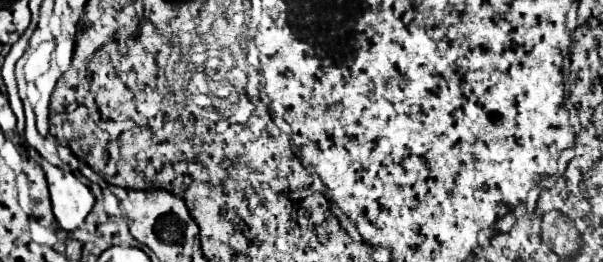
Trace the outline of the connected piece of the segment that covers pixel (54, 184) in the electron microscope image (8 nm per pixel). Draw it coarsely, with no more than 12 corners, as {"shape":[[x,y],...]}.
{"shape":[[30,145],[26,153],[46,173],[54,217],[78,229],[94,205],[92,191],[50,165]]}

